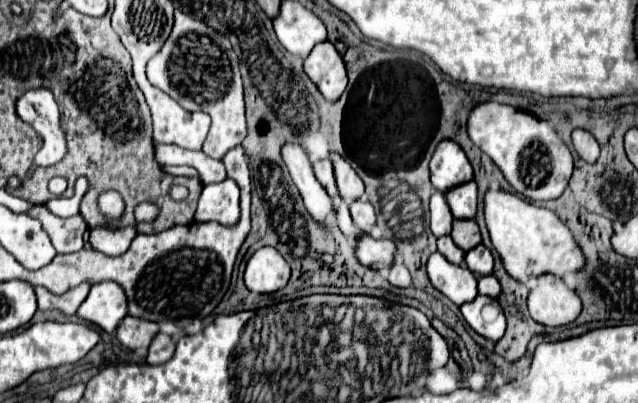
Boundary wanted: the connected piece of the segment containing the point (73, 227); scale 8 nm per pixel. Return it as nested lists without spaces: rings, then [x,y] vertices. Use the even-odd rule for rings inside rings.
[[[35,204],[31,210],[25,212],[27,216],[33,216],[35,220],[41,222],[45,232],[49,234],[55,250],[65,250],[65,252],[77,252],[83,248],[83,222],[81,216],[71,216],[71,218],[59,218],[45,208],[45,204]]]

